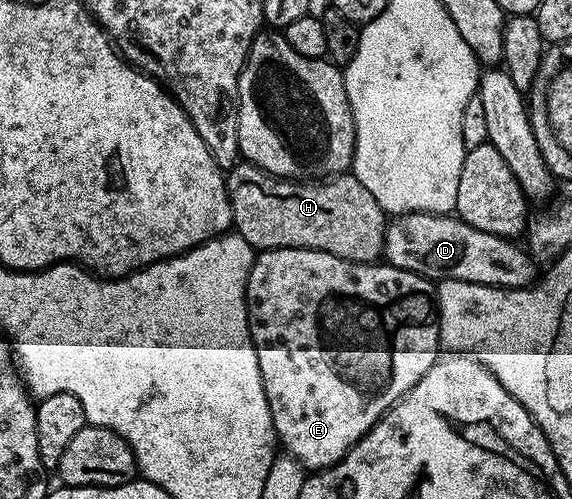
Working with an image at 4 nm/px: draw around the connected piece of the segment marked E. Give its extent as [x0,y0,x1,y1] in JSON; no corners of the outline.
[247,248,441,472]

